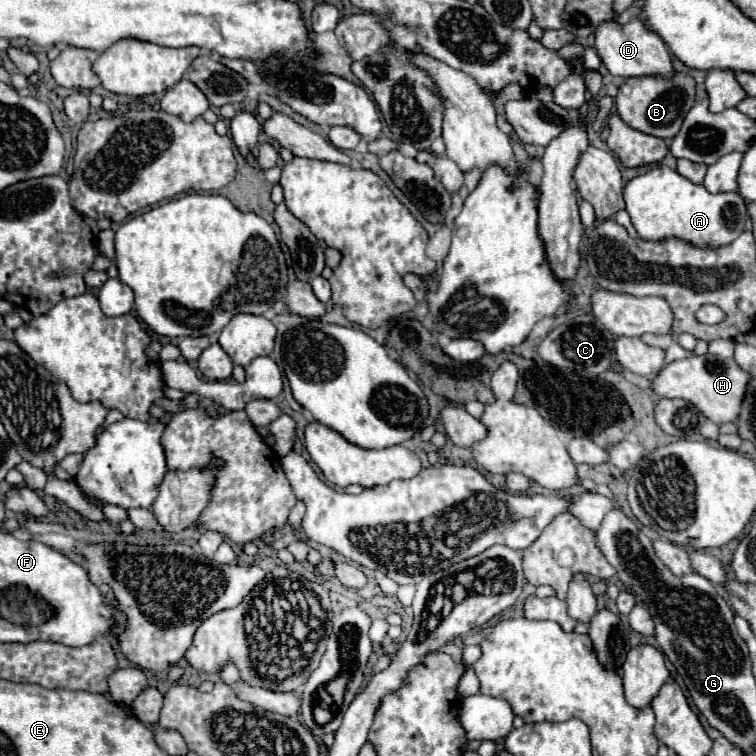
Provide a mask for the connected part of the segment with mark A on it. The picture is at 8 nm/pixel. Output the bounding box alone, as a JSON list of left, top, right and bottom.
[624,165,748,247]

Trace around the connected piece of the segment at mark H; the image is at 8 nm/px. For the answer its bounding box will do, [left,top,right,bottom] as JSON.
[650,355,750,425]

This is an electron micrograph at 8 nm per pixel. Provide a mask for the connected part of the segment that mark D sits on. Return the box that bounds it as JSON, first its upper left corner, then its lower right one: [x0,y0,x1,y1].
[596,19,676,79]

